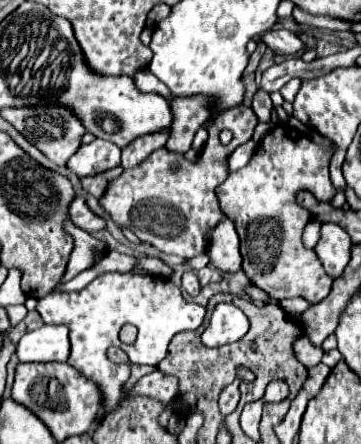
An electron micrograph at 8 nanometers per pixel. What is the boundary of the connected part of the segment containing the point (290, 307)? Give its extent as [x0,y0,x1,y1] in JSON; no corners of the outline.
[280,298,310,314]

